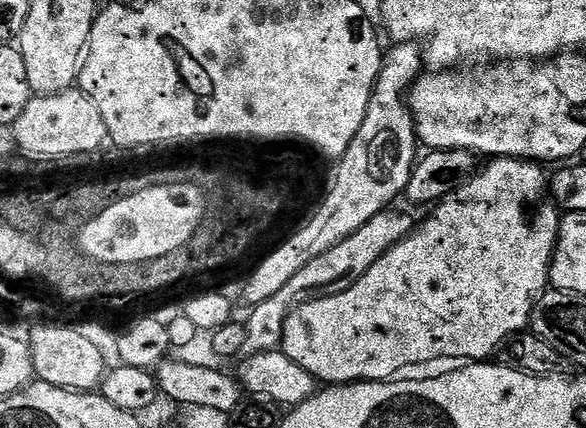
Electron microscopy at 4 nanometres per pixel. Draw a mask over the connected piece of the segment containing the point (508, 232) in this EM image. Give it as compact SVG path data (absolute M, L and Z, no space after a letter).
M493 158L486 162L489 163L486 166L484 163L473 177L465 179L460 186L450 190L441 199L439 203L441 214L431 215L422 226L420 223L408 238L395 244L395 248L391 248L378 262L371 264L371 268L367 268L364 276L355 284L351 284L351 288L347 288L341 294L328 294L326 298L313 298L310 302L304 302L302 306L294 308L285 318L281 337L280 349L284 350L287 357L295 360L299 368L303 368L321 384L383 382L396 379L404 366L417 366L420 362L437 362L440 358L484 362L492 359L494 357L492 354L501 345L504 347L510 339L520 335L530 325L529 317L534 302L550 285L549 265L553 263L553 249L557 247L557 233L561 227L562 215L559 213L557 203L551 197L550 179L541 171L544 169L538 163L524 158Z

